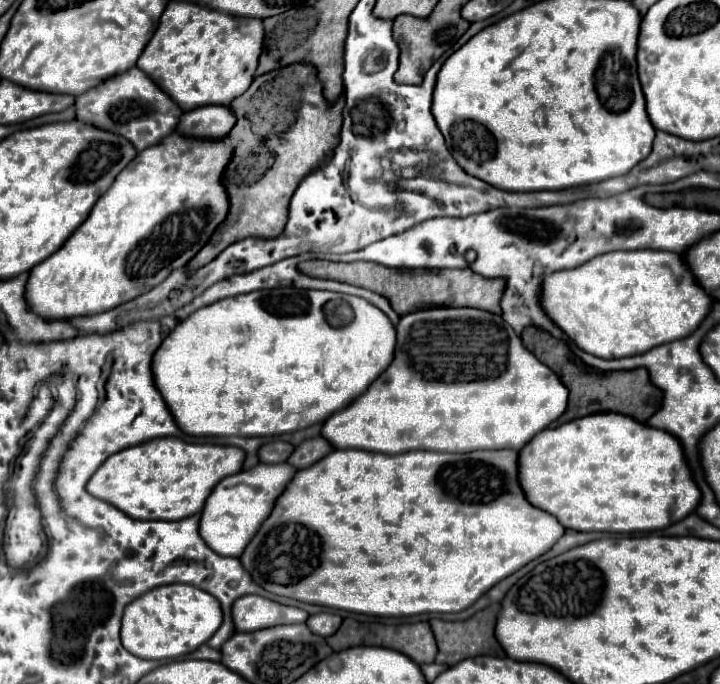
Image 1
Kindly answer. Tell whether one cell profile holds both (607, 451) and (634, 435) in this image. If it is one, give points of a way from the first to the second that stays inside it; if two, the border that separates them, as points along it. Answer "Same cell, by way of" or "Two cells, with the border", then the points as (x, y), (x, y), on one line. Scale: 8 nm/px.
Same cell, by way of (621, 440)

